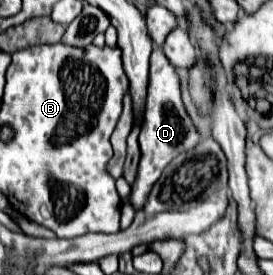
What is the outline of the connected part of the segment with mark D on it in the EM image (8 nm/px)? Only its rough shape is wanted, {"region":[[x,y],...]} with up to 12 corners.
{"region":[[161,47],[151,53],[131,185],[135,211],[165,165],[201,135],[181,101],[181,79]]}

